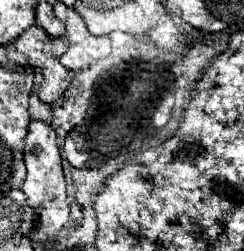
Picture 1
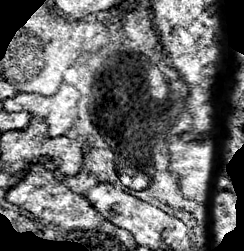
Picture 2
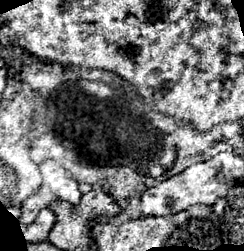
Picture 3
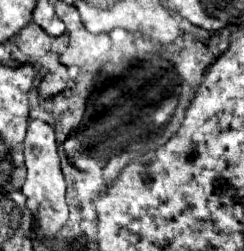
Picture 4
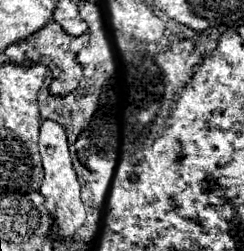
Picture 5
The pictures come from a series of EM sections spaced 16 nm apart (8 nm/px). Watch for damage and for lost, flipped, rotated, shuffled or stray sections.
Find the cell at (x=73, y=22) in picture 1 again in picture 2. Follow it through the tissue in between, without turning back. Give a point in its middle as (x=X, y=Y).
(x=59, y=110)

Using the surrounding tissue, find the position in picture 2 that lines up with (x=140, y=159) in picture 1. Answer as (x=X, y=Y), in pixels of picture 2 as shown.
(x=175, y=132)

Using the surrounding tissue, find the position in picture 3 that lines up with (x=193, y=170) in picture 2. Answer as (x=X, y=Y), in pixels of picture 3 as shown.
(x=190, y=109)

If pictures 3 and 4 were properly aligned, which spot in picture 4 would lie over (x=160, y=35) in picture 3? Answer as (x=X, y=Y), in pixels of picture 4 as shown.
(x=198, y=187)

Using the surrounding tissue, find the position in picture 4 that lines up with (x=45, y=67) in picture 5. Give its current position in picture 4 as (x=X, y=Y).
(x=32, y=67)

